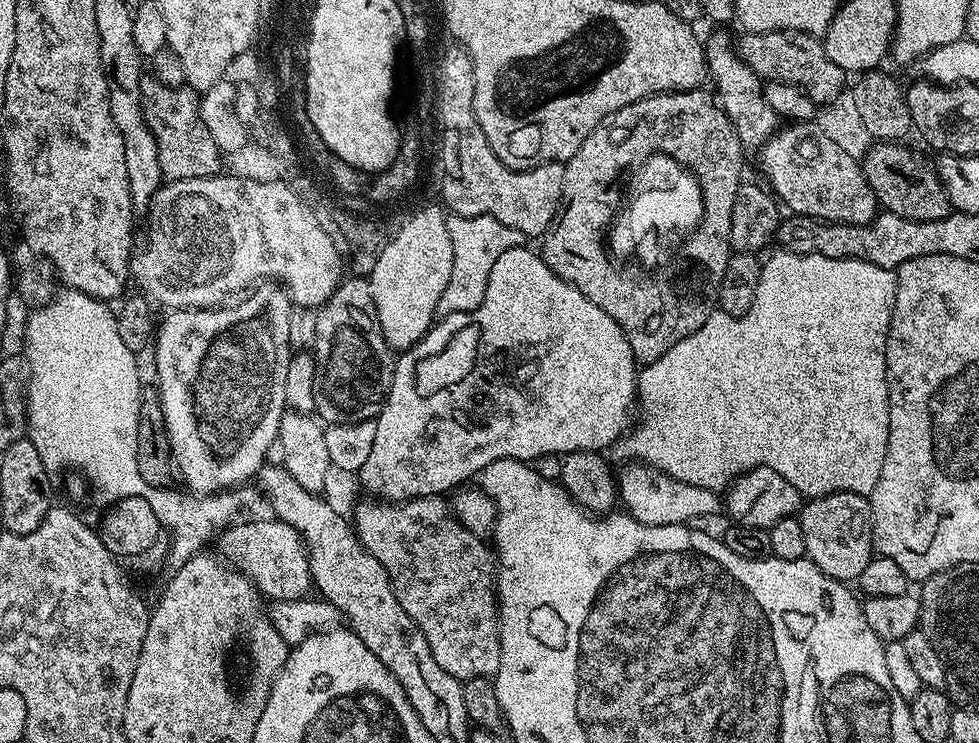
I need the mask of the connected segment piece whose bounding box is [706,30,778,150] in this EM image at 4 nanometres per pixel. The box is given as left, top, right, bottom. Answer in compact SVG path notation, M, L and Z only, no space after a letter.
M716 30L709 40L706 40L706 72L716 83L715 95L718 97L722 110L730 118L738 138L744 143L745 149L759 150L778 131L778 117L770 110L770 102L764 97L764 84L759 76L745 60L733 51L734 44L728 41L724 30Z

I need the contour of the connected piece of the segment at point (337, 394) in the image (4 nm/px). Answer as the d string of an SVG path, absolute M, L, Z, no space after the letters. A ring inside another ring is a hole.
M346 278L345 285L334 289L330 298L324 304L320 305L316 312L316 325L314 326L314 342L310 345L310 352L316 359L316 369L312 372L312 400L316 403L315 415L319 417L325 425L330 424L352 424L356 420L375 420L379 416L384 399L388 397L388 391L392 385L392 369L394 367L394 352L388 347L386 338L382 334L380 324L376 320L376 307L372 301L372 285L364 278Z

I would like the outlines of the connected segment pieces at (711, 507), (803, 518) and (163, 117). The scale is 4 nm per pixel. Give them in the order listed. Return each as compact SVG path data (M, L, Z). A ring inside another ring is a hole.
M628 462L618 472L618 500L632 517L643 524L664 526L666 524L688 524L700 522L703 516L712 516L721 511L722 500L717 493L702 486L690 486L686 482L678 482L665 472L659 472L643 462Z
M835 492L825 496L809 499L801 507L798 519L802 522L802 534L806 538L807 559L811 560L818 570L822 570L830 578L841 582L859 581L862 570L872 561L872 501L868 496L859 496L853 492Z
M151 74L141 75L140 89L142 110L148 129L158 142L158 162L162 165L165 181L217 175L221 171L222 153L214 138L210 138L210 130L206 130L200 117L201 93L187 86L183 88L162 86L162 82L158 82Z

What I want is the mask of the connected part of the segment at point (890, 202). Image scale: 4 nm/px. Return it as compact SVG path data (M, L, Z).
M876 142L862 156L866 182L870 182L870 188L874 190L877 205L883 211L918 222L934 222L952 215L954 209L936 172L935 163L906 145L904 142Z

